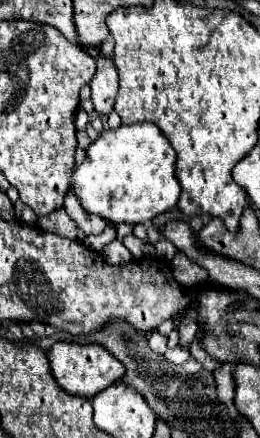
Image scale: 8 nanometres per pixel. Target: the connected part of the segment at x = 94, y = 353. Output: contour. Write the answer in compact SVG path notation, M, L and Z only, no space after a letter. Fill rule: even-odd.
M56 342L48 352L48 360L50 360L50 366L52 366L52 374L58 380L60 388L70 392L70 394L80 394L80 396L86 396L86 398L92 398L96 392L118 382L126 372L124 364L100 344Z

